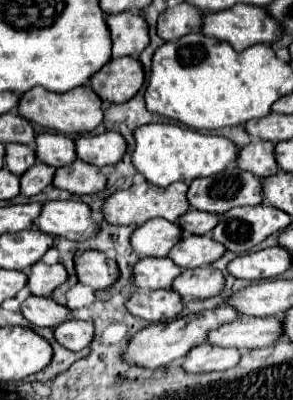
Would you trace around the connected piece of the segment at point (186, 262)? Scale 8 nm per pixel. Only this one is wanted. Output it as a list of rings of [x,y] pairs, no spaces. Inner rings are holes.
[[[189,235],[183,237],[173,249],[169,251],[169,259],[181,269],[195,269],[203,265],[211,265],[225,253],[223,245],[217,245],[209,235]]]

